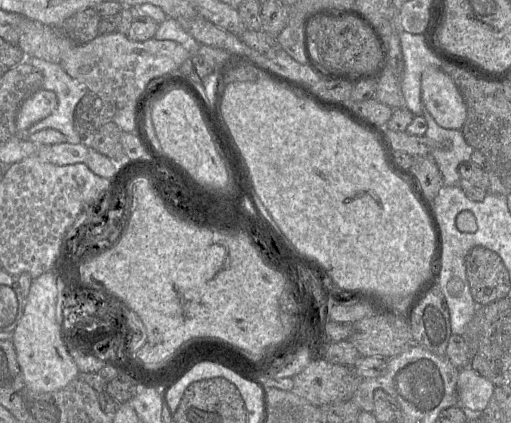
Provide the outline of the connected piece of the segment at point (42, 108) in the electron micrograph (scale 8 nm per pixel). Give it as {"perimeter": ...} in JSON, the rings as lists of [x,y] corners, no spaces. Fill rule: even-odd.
{"perimeter":[[[40,89],[28,97],[20,106],[16,116],[18,132],[26,131],[33,124],[49,116],[57,107],[57,96],[53,91]]]}

